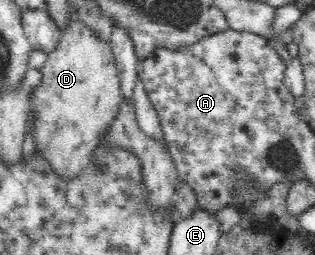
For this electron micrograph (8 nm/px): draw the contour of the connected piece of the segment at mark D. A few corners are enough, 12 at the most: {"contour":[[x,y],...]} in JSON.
{"contour":[[77,16],[33,94],[37,147],[65,177],[121,106],[110,41]]}

